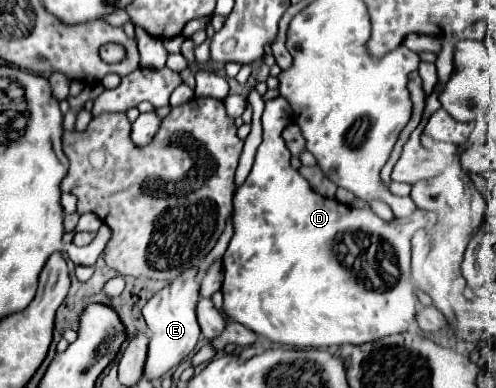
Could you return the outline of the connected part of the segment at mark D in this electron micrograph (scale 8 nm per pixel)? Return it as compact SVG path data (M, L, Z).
M275 98L265 102L265 112L263 112L263 142L257 148L257 156L255 156L255 164L247 176L247 180L243 182L243 186L235 192L235 214L233 214L233 228L235 234L229 242L229 248L223 256L223 310L225 314L251 328L255 334L279 342L279 344L289 344L289 346L301 346L301 348L327 348L327 346L339 346L339 344L365 344L365 342L373 342L377 338L385 338L391 334L401 334L405 330L413 330L415 328L415 316L417 316L417 286L411 280L411 238L417 232L417 228L423 228L427 224L429 218L435 220L433 212L423 212L417 210L413 216L409 218L395 218L391 222L383 222L377 214L371 212L371 208L363 208L363 210L355 210L349 208L333 198L325 198L317 192L313 192L313 188L309 186L309 182L289 164L289 150L285 148L285 142L281 138L283 128L291 122L291 106L289 102L285 102L285 98Z

